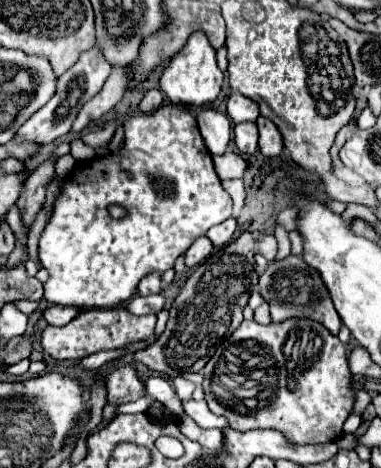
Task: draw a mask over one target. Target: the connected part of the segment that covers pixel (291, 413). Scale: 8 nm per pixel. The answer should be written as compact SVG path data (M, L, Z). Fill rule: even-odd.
M289 318L279 324L261 326L255 320L243 320L203 368L203 392L213 414L225 416L235 430L273 428L285 432L297 444L325 444L343 436L343 424L353 410L355 388L347 368L347 346L323 324L311 318ZM295 330L295 352L285 352L289 332Z

